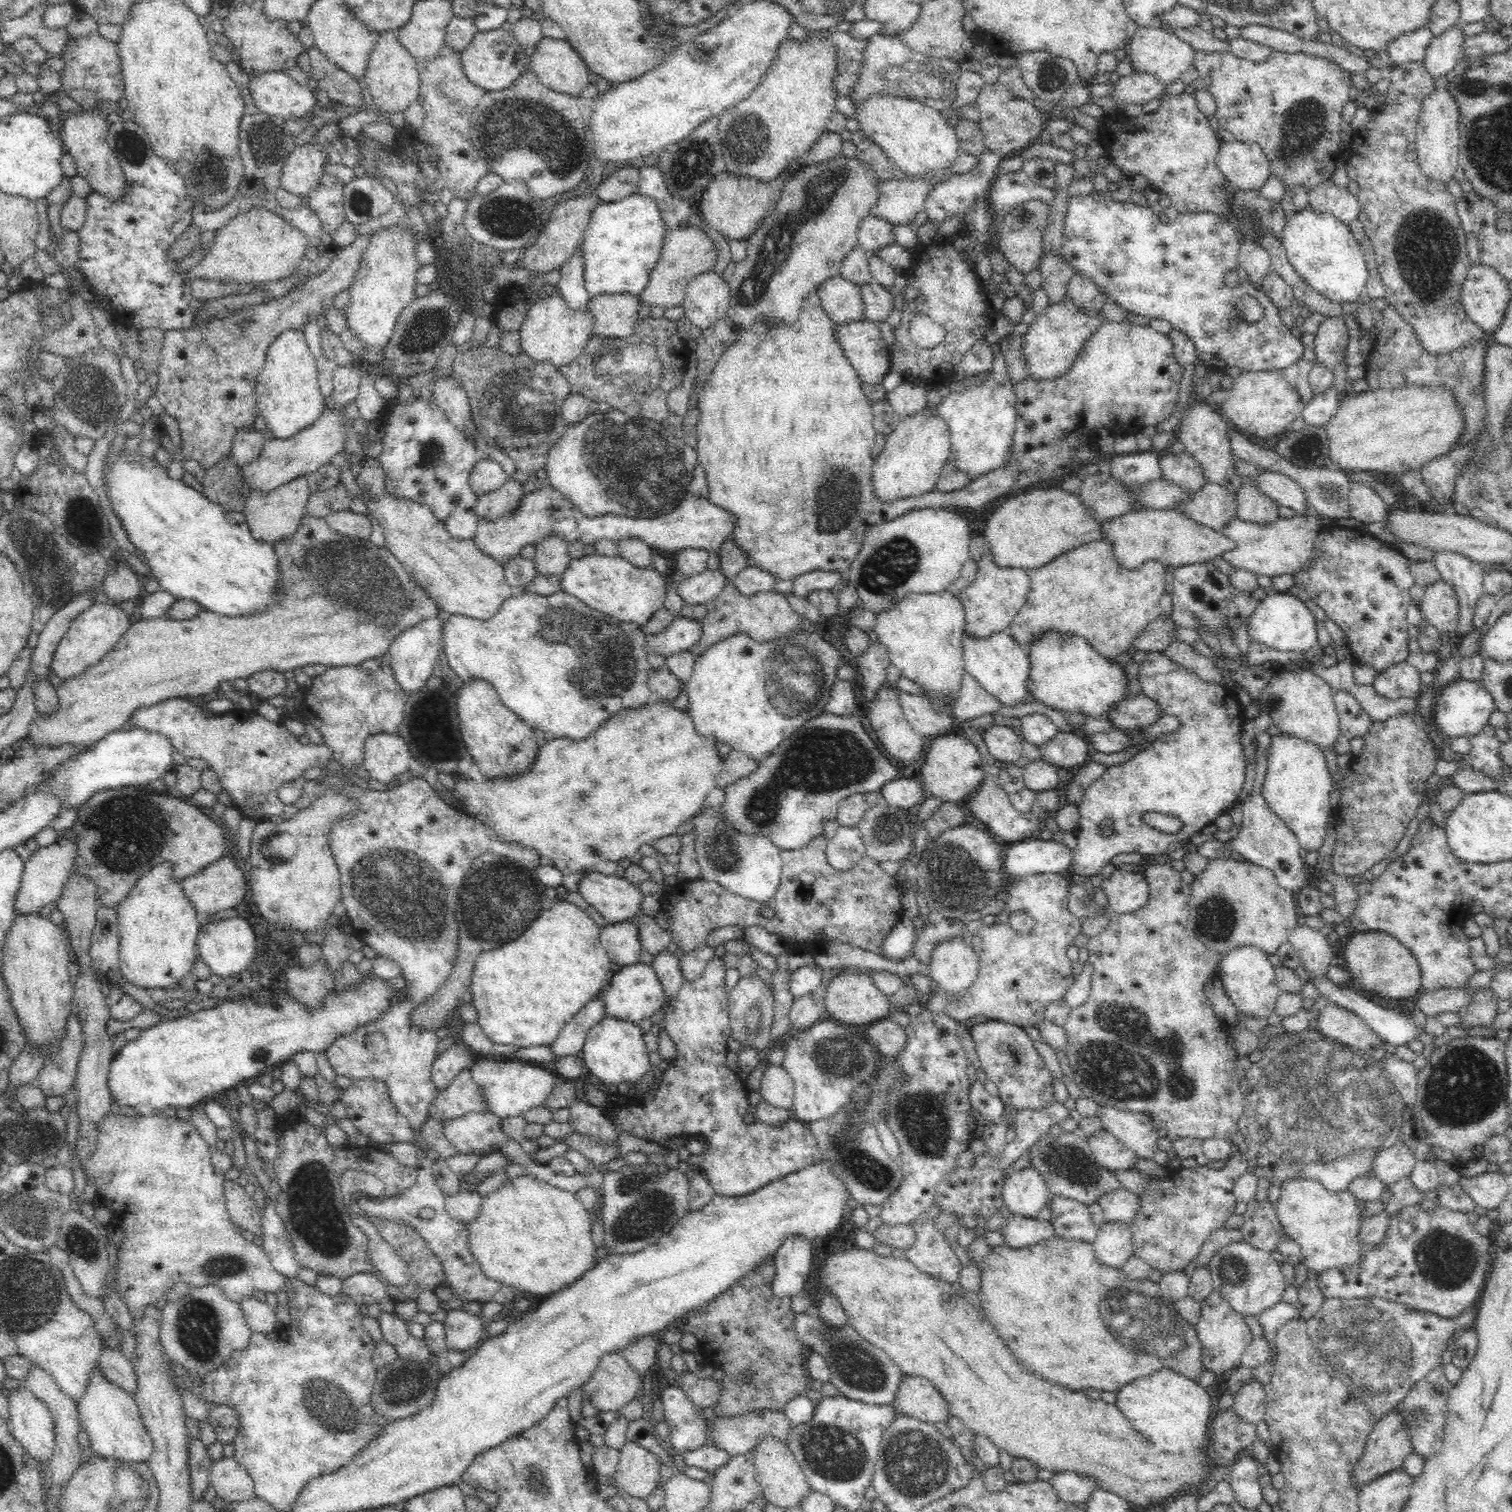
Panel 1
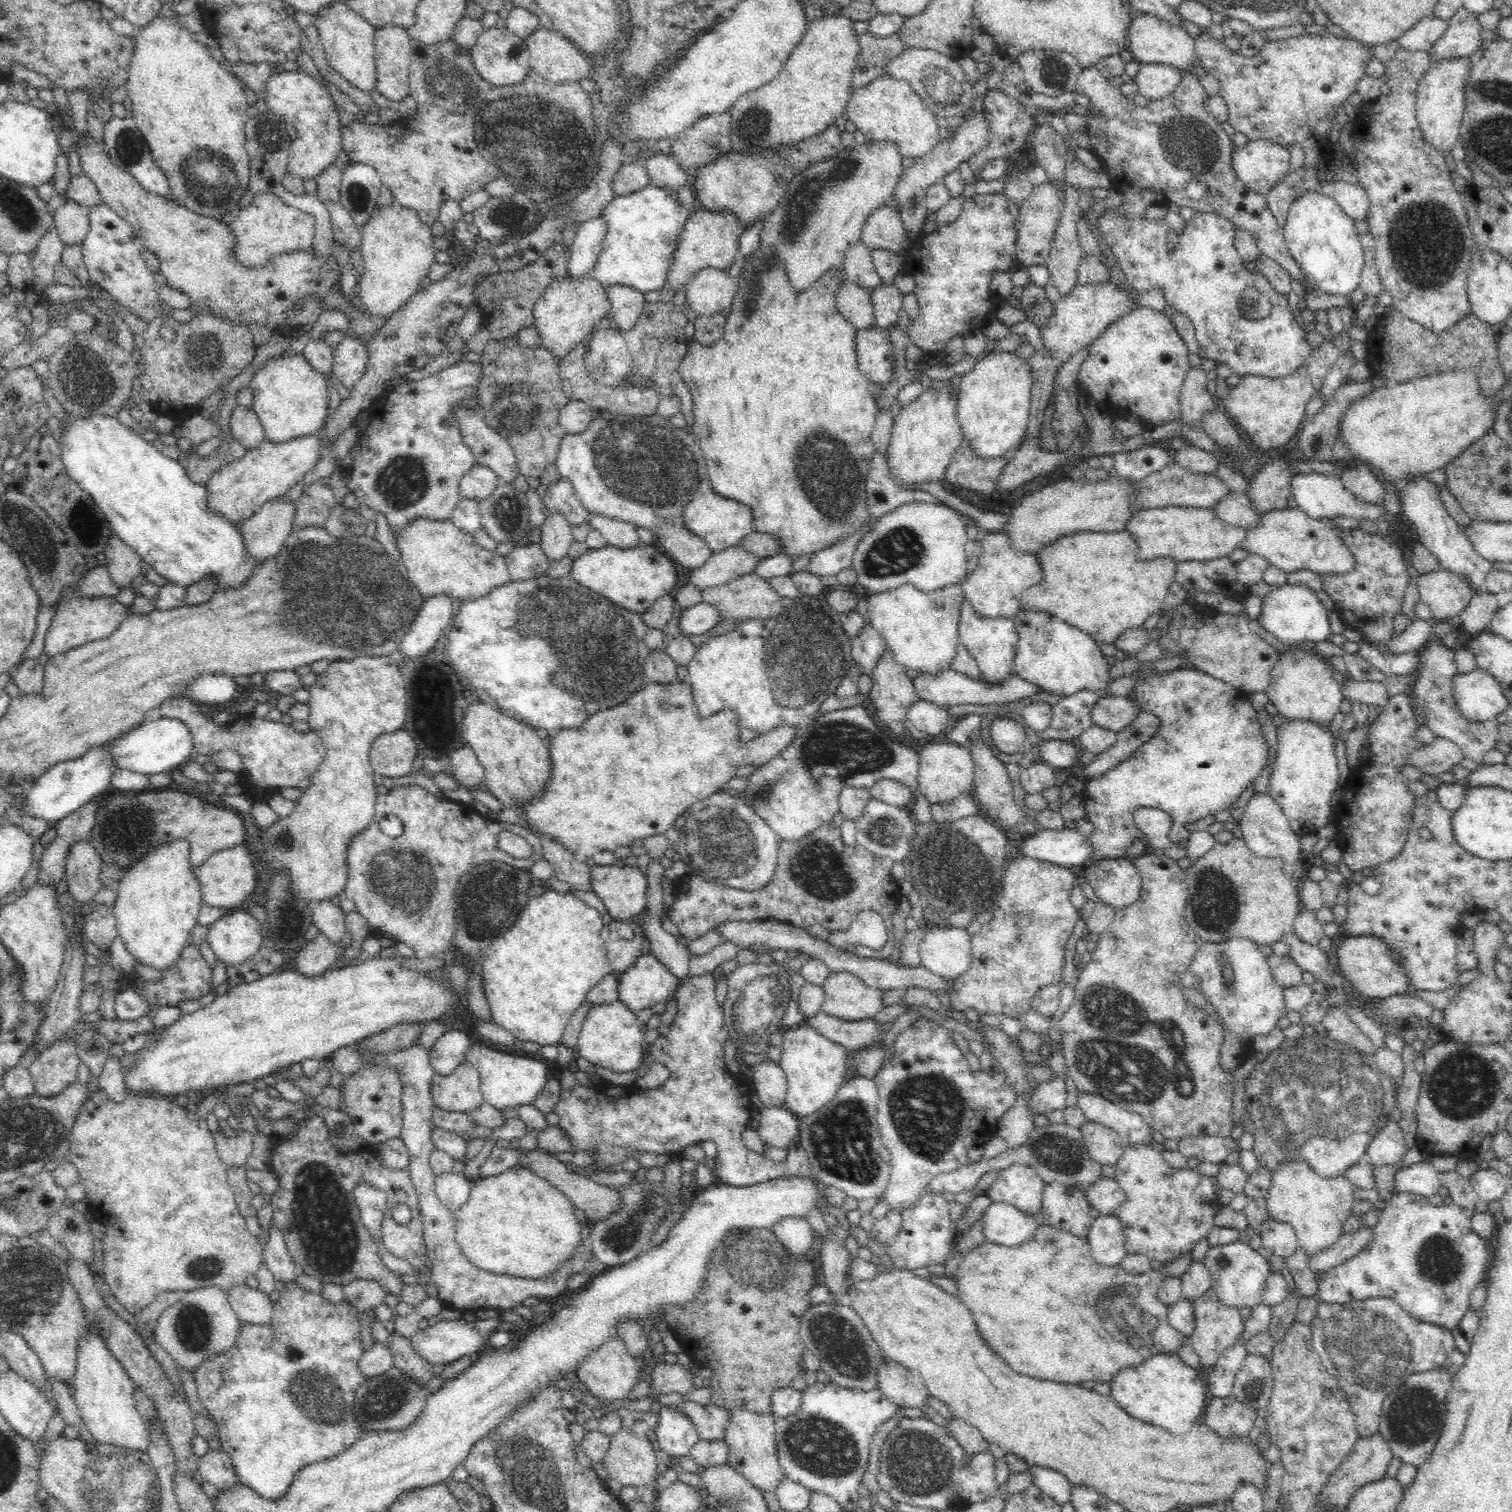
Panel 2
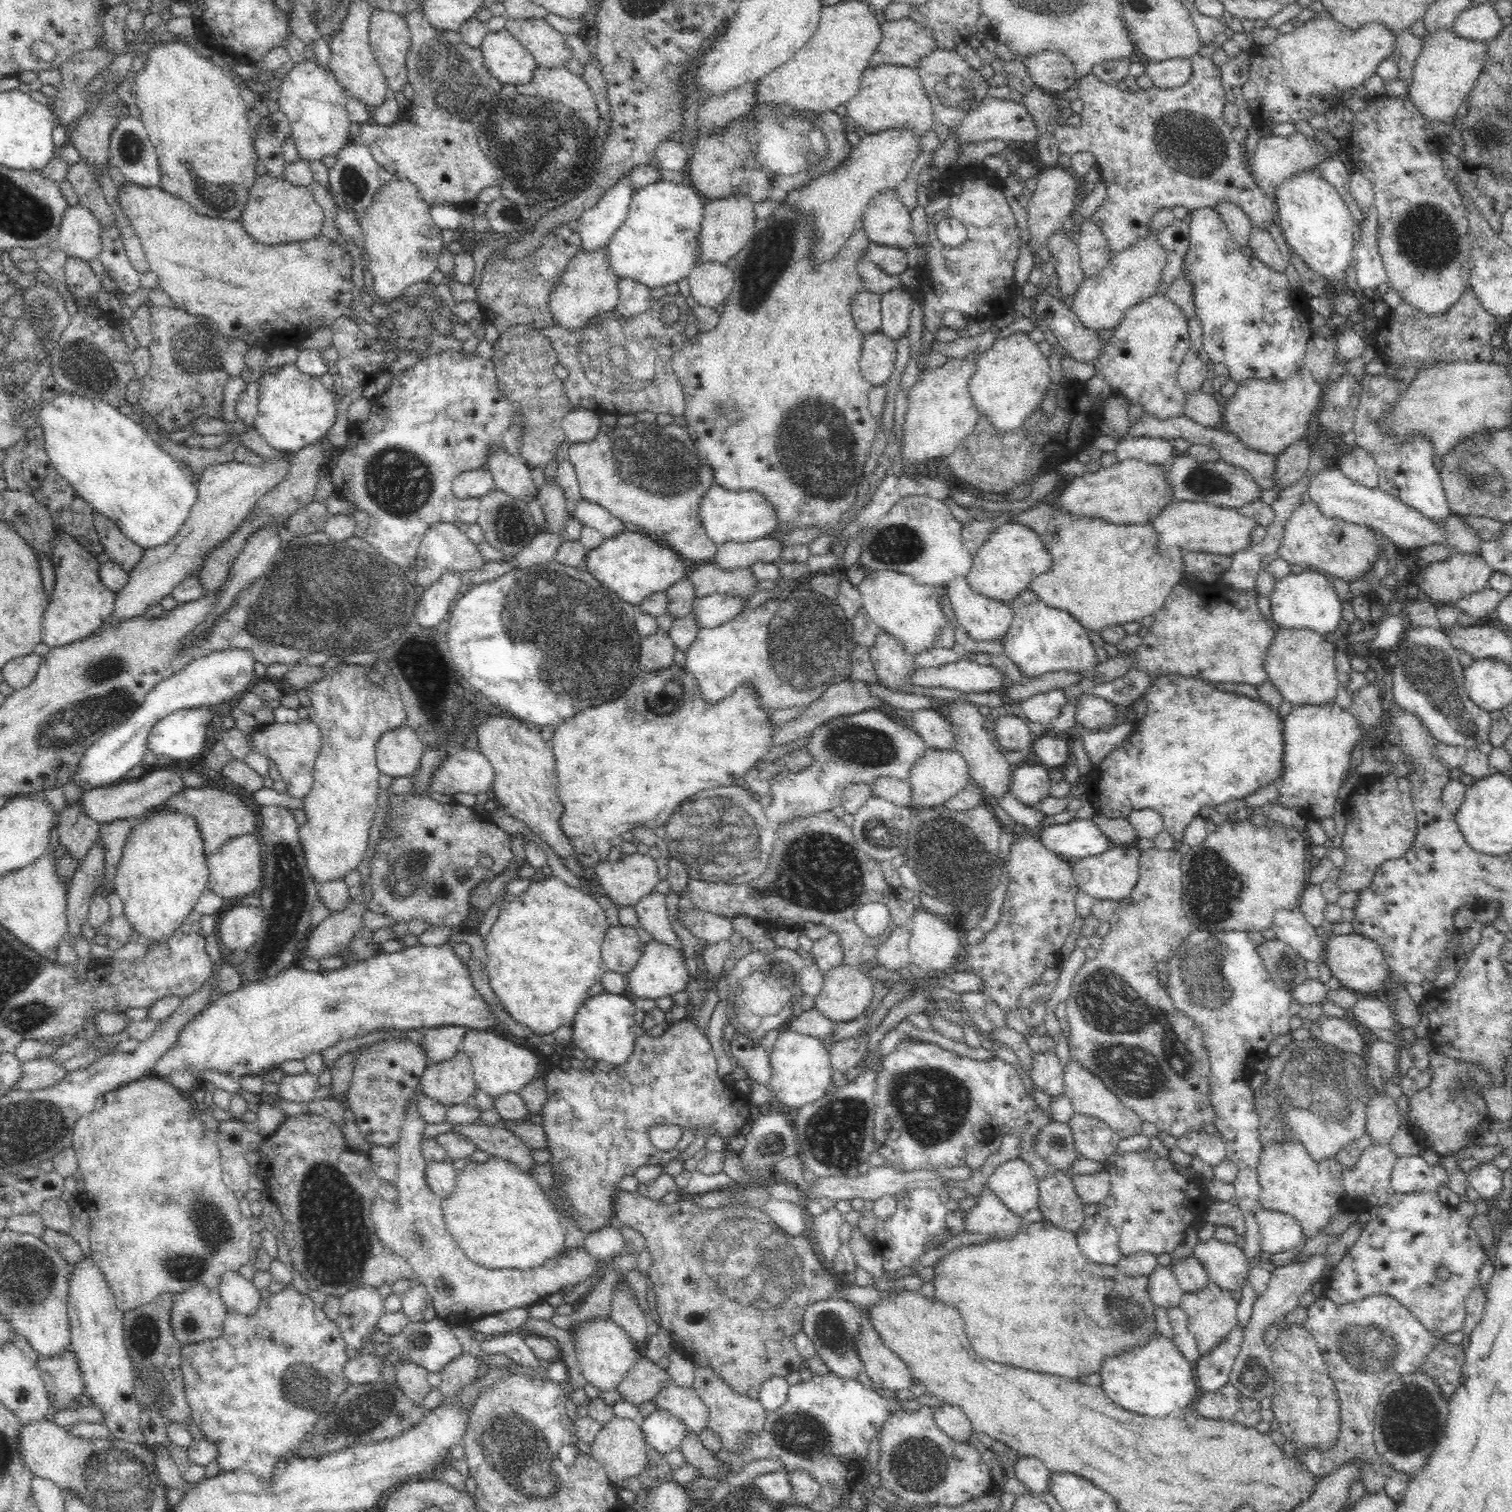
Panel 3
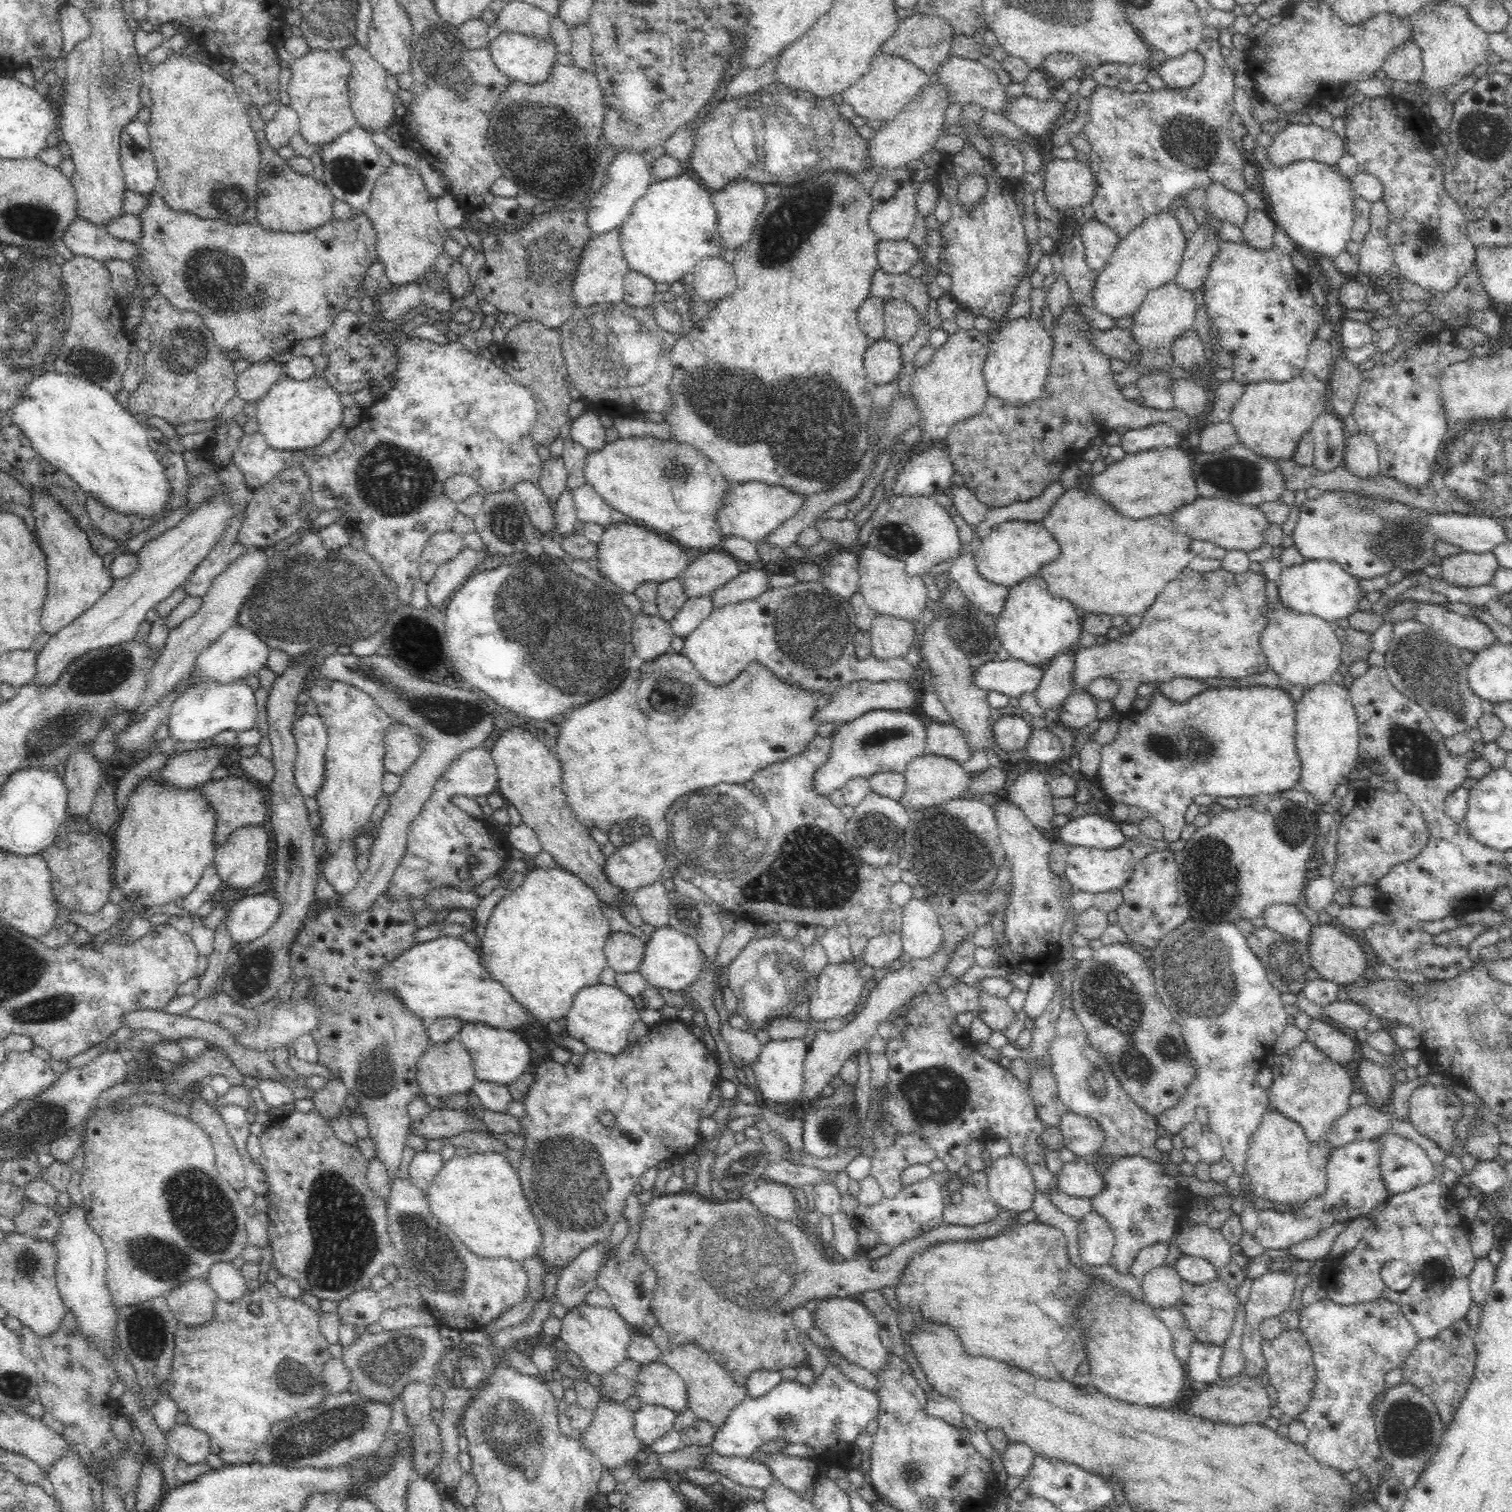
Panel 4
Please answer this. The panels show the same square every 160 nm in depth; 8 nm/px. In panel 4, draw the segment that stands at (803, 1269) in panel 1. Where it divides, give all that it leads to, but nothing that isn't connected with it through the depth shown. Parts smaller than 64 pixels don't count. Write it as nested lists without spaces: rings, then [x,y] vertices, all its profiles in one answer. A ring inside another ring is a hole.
[[[769,1180],[764,1186],[750,1191],[746,1198],[758,1210],[780,1220],[788,1221],[795,1211],[799,1211],[792,1188]]]

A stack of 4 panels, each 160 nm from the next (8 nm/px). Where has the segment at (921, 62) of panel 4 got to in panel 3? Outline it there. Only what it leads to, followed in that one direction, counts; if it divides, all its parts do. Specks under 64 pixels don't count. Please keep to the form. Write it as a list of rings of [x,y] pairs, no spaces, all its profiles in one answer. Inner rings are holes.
[[[912,19],[882,22],[880,44],[869,58],[869,68],[874,69],[880,64],[916,68],[922,57],[936,49],[931,30],[922,28]]]

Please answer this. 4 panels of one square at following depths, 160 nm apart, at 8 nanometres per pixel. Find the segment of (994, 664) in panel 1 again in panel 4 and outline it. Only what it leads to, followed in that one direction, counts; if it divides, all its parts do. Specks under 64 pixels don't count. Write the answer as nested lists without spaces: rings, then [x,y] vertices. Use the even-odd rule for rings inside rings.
[[[968,552],[966,555],[959,557],[953,562],[949,568],[949,578],[956,582],[960,587],[962,594],[972,603],[981,608],[986,614],[994,616],[994,619],[998,618],[998,614],[1002,612],[1002,606],[1004,606],[1004,600],[1008,594],[1008,588],[1001,584],[992,584],[989,580],[986,580],[983,576],[979,575],[976,565],[976,556],[972,552]]]

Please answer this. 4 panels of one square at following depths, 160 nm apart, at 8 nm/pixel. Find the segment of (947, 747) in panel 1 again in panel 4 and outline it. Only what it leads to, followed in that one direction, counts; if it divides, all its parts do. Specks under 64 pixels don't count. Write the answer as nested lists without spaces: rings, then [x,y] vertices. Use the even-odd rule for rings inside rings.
[[[928,754],[911,760],[903,774],[905,775],[905,790],[899,801],[910,811],[938,806],[946,801],[961,798],[973,777],[964,771],[964,767],[954,759]]]

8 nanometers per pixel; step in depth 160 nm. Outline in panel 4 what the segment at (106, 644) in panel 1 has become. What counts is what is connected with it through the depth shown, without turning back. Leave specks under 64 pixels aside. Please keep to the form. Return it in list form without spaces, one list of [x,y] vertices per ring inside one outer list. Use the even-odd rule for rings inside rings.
[[[30,491],[30,510],[35,517],[37,538],[47,563],[47,594],[41,612],[41,625],[50,636],[92,608],[110,590],[114,582],[110,570],[104,567],[103,556],[90,547],[87,534],[76,524],[67,508],[54,501],[46,491]]]

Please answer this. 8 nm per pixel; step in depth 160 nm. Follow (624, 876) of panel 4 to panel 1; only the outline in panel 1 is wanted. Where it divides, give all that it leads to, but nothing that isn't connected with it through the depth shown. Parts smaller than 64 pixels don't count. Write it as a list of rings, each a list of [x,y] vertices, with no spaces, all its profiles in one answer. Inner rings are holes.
[[[600,871],[586,872],[582,877],[577,892],[584,897],[590,907],[604,917],[604,922],[607,925],[634,920],[641,914],[643,894],[638,885],[633,885],[624,877],[604,875]]]

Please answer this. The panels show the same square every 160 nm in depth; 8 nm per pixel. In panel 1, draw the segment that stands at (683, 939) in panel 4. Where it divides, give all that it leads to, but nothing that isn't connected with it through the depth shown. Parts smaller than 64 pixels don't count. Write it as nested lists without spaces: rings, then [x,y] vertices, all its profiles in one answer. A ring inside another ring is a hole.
[[[642,963],[627,965],[622,968],[616,967],[616,972],[606,987],[603,1001],[605,1016],[629,1020],[634,1023],[651,1018],[654,1012],[658,1012],[668,1003],[656,972],[652,969],[652,966]]]

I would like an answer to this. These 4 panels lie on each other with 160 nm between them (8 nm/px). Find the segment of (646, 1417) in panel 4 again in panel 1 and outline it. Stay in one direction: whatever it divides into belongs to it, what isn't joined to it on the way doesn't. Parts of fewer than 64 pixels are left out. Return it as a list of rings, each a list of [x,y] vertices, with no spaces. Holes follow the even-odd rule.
[[[668,1385],[659,1392],[660,1399],[664,1404],[664,1419],[670,1428],[669,1445],[672,1452],[683,1455],[686,1452],[696,1450],[706,1445],[707,1440],[707,1426],[705,1426],[704,1414],[702,1409],[696,1407],[690,1398],[677,1386]]]

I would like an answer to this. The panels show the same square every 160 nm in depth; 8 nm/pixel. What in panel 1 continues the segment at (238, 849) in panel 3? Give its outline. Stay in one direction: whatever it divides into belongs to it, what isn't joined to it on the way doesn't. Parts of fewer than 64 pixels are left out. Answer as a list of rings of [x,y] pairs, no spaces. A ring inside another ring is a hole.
[[[232,852],[211,862],[206,868],[192,876],[181,879],[179,883],[181,884],[182,893],[194,905],[201,926],[209,923],[209,915],[235,908],[249,898],[249,887],[246,885],[246,878],[236,866]]]

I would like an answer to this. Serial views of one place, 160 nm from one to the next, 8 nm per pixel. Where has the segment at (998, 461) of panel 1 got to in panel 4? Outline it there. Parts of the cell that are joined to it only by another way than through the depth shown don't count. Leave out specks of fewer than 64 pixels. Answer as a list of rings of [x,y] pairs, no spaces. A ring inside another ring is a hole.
[[[1031,310],[1028,316],[1010,320],[1008,324],[1002,326],[1002,330],[994,336],[992,344],[983,362],[983,377],[989,396],[997,396],[1005,404],[1010,406],[1024,406],[1036,400],[1042,394],[1042,388],[1046,382],[1051,358],[1053,355],[1053,337],[1050,331],[1044,329],[1042,321],[1037,321],[1032,317]]]

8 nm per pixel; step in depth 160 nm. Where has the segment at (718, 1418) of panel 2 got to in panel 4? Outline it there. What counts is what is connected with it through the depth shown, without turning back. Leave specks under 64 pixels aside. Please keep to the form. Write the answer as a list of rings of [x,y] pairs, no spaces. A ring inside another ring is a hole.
[[[660,1360],[640,1366],[636,1396],[643,1405],[668,1408],[675,1414],[689,1408],[686,1384]]]

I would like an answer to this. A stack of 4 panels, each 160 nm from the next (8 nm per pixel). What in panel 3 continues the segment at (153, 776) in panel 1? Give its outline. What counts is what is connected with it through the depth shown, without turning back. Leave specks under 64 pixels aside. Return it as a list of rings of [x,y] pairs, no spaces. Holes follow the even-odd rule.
[[[238,698],[228,701],[226,703],[215,706],[198,706],[198,708],[182,708],[176,712],[172,712],[168,716],[159,720],[150,729],[146,746],[147,750],[157,755],[166,755],[171,758],[173,762],[186,762],[200,757],[202,747],[204,746],[205,732],[210,726],[210,721],[214,716],[224,716],[224,714],[231,714],[235,718],[235,728],[238,728],[244,733],[246,739],[250,738],[251,734],[259,727],[258,721],[254,719],[253,714],[244,713],[240,711],[236,704]]]

